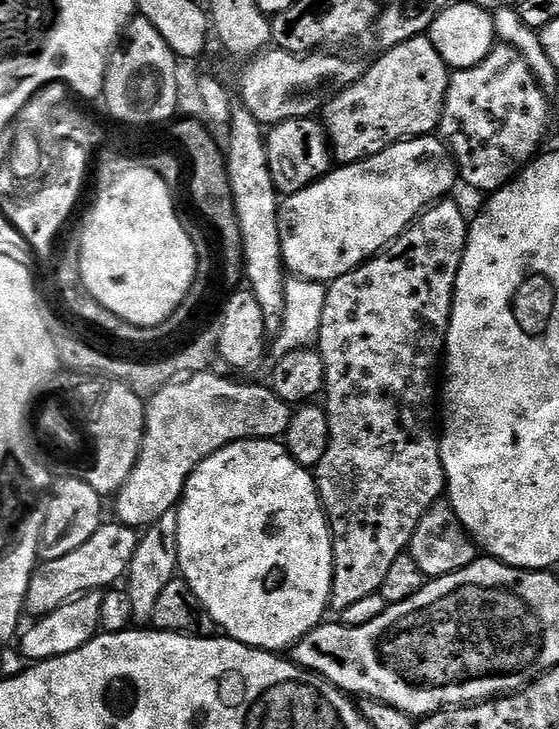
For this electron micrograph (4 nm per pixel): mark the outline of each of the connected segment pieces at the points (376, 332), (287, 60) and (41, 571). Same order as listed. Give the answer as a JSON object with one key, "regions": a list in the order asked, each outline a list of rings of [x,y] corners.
{"regions":[[[[452,198],[437,200],[431,208],[425,208],[423,214],[383,252],[377,252],[365,264],[359,264],[354,270],[342,274],[327,285],[328,293],[326,306],[322,310],[318,351],[326,366],[322,407],[327,412],[330,422],[330,442],[326,446],[326,454],[322,454],[322,462],[314,470],[314,475],[320,501],[324,512],[328,515],[328,525],[332,527],[334,582],[330,608],[333,613],[342,614],[346,606],[354,606],[354,602],[359,602],[361,598],[370,598],[379,593],[390,566],[411,545],[414,530],[418,522],[422,522],[422,514],[426,514],[426,510],[430,510],[445,495],[444,467],[440,457],[441,433],[438,431],[438,373],[442,368],[444,340],[448,337],[448,323],[452,317],[456,275],[464,257],[464,248],[468,244],[469,227],[469,217],[466,218],[460,213],[459,206],[452,201]]],[[[272,46],[247,61],[240,76],[240,96],[243,107],[254,114],[262,126],[281,124],[284,120],[306,120],[315,117],[324,105],[346,90],[364,75],[366,68],[360,64],[336,64],[331,51],[317,50],[307,54],[283,52]]],[[[119,522],[101,523],[87,542],[82,542],[78,550],[70,550],[62,558],[54,558],[37,563],[35,572],[30,578],[29,590],[24,607],[27,615],[39,618],[49,615],[64,603],[70,603],[85,592],[99,592],[119,585],[127,577],[128,567],[134,558],[140,536],[137,529],[127,528]]]]}

